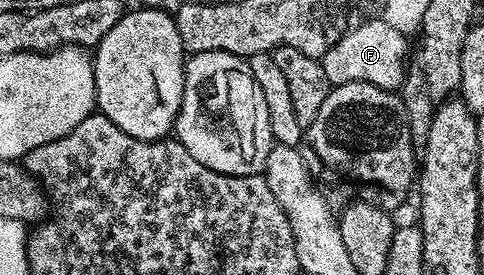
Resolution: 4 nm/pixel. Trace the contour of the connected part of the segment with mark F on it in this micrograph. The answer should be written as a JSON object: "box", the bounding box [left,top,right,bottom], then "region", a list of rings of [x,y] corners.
{"box":[322,18,409,89],"region":[[[383,18],[364,20],[360,25],[349,27],[330,50],[322,57],[329,85],[335,86],[346,82],[370,82],[370,86],[399,89],[404,81],[408,63],[409,37],[394,30]]]}

